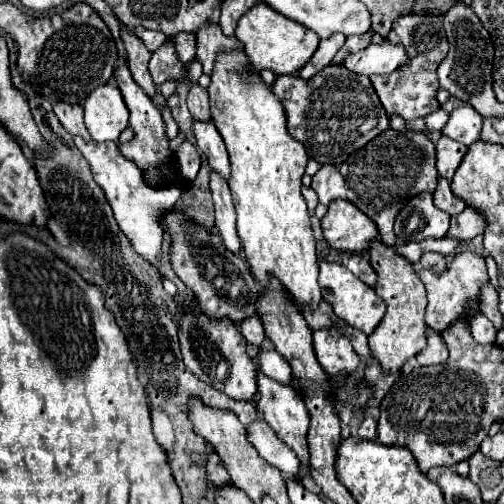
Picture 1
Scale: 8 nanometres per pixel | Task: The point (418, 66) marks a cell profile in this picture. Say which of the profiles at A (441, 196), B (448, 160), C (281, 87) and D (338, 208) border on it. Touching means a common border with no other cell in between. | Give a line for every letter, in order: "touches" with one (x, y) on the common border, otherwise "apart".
A: apart
B: apart
C: touches (378, 96)
D: apart

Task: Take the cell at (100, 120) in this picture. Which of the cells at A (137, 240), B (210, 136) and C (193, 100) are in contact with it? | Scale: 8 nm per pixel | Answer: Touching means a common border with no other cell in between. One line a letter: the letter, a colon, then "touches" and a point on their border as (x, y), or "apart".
A: touches (103, 142)
B: apart
C: apart

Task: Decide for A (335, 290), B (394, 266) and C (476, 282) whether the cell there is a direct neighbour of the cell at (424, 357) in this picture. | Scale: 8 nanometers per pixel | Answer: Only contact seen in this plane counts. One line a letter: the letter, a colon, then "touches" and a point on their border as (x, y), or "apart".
A: apart
B: touches (425, 343)
C: touches (434, 330)

